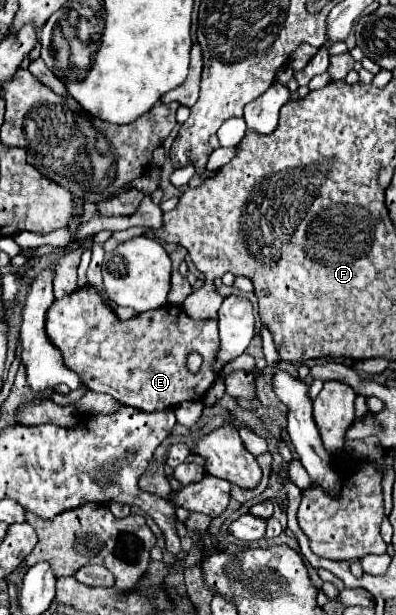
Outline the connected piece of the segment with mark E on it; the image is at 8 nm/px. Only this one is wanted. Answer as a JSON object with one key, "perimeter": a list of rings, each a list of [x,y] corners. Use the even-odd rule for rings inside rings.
{"perimeter":[[[86,285],[70,295],[64,295],[62,299],[54,299],[50,311],[46,311],[46,335],[50,343],[54,343],[54,347],[62,351],[62,361],[66,363],[66,367],[78,373],[82,383],[90,391],[108,393],[118,403],[136,409],[158,407],[142,411],[164,411],[174,409],[182,401],[200,401],[216,379],[216,373],[210,369],[210,365],[218,353],[218,321],[194,321],[184,313],[182,307],[176,305],[164,305],[160,309],[140,313],[134,319],[120,321],[106,303],[106,299],[96,291],[96,287]],[[194,351],[202,355],[202,365],[198,373],[192,373],[186,365],[188,355]]]}

